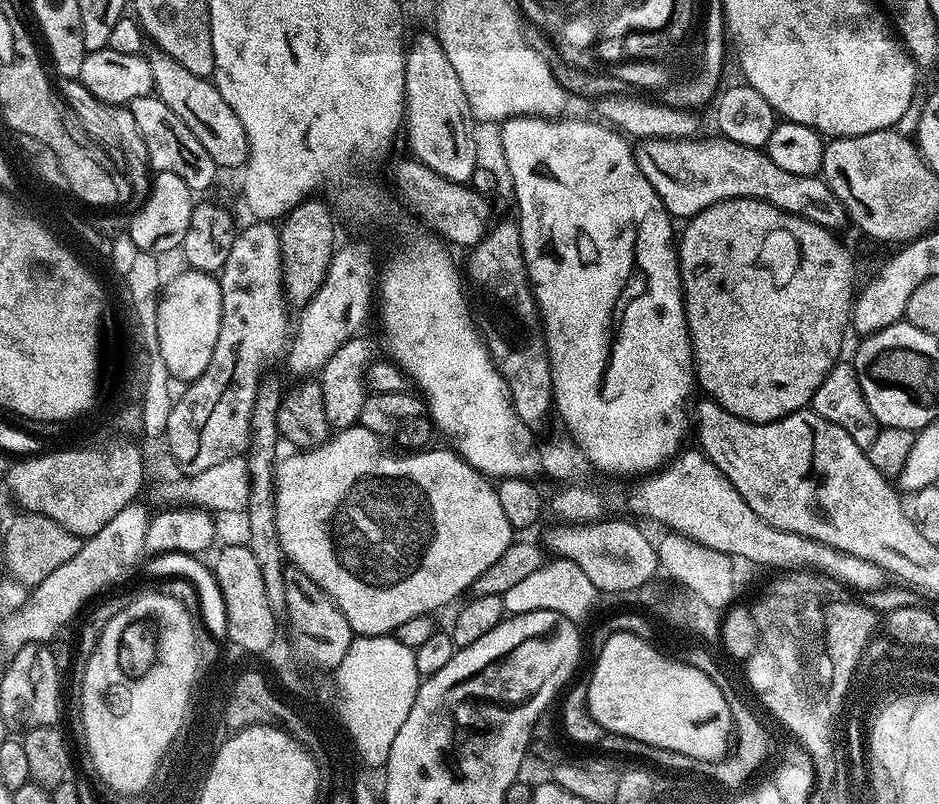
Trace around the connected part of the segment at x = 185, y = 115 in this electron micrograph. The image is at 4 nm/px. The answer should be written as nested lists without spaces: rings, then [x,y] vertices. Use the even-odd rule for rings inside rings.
[[[149,47],[146,59],[150,66],[155,95],[166,102],[166,106],[170,106],[170,110],[174,110],[174,114],[178,114],[178,118],[186,122],[186,126],[190,126],[194,138],[198,138],[198,142],[202,142],[206,149],[206,154],[214,158],[217,169],[243,169],[249,156],[246,130],[242,122],[238,122],[238,114],[234,114],[234,110],[226,106],[226,98],[218,94],[215,83],[209,77],[190,74],[190,70],[182,66],[182,62],[174,62],[174,58],[170,58],[170,54],[166,54],[161,48]]]

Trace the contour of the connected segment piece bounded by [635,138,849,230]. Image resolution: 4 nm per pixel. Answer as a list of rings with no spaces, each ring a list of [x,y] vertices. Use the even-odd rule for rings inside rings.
[[[725,138],[700,139],[645,139],[639,145],[641,148],[635,149],[636,161],[642,174],[646,174],[646,182],[654,186],[654,194],[662,198],[669,216],[691,218],[723,200],[754,198],[829,230],[849,223],[844,207],[819,175],[789,174],[774,166],[767,151],[759,148],[739,145]]]

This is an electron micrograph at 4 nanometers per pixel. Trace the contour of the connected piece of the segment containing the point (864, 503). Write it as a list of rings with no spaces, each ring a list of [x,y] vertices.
[[[711,398],[700,400],[692,410],[699,449],[760,518],[776,529],[802,534],[868,561],[876,508],[897,508],[902,504],[902,498],[898,496],[895,485],[871,465],[867,451],[858,446],[846,430],[828,422],[810,408],[800,409],[770,423],[754,424],[730,414]]]

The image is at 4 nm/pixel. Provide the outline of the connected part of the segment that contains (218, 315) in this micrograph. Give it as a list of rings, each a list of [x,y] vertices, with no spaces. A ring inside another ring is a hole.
[[[183,271],[163,285],[158,302],[158,345],[171,379],[191,382],[210,366],[222,318],[222,290],[211,272]]]

